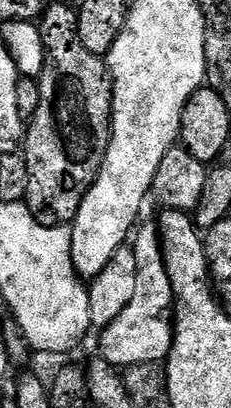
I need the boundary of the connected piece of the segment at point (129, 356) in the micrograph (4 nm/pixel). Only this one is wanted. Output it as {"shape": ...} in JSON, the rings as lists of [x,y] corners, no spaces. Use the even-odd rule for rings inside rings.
{"shape":[[[160,268],[155,270],[154,275],[146,275],[146,273],[143,275],[142,283],[139,285],[136,294],[134,294],[132,302],[122,310],[112,323],[105,326],[101,331],[102,342],[100,346],[102,352],[100,352],[100,356],[101,359],[112,366],[125,368],[134,364],[146,364],[150,362],[150,358],[162,362],[170,355],[173,344],[173,329],[164,326],[157,308],[156,283],[162,284],[166,280],[164,276],[165,269]]]}

